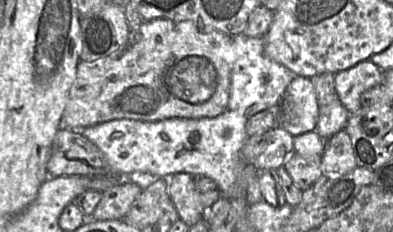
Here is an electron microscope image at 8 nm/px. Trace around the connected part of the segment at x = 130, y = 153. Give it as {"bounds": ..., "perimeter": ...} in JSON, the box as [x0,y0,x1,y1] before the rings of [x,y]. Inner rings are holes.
{"bounds":[79,33,296,198],"perimeter":[[[243,33],[236,34],[232,37],[232,45],[235,50],[235,60],[233,63],[232,71],[231,71],[231,84],[230,84],[230,96],[227,104],[227,108],[223,113],[216,117],[211,118],[167,118],[158,121],[141,121],[141,120],[130,120],[130,119],[114,119],[102,123],[98,123],[92,126],[87,126],[83,129],[79,129],[82,131],[82,135],[92,141],[105,155],[109,173],[110,174],[131,174],[133,172],[142,172],[145,174],[152,174],[161,179],[168,179],[170,176],[177,173],[188,173],[195,177],[206,176],[213,179],[223,196],[228,198],[234,197],[234,184],[237,180],[239,171],[247,164],[241,158],[241,149],[248,139],[248,135],[246,132],[246,123],[250,117],[257,114],[263,110],[275,110],[278,117],[278,108],[281,98],[289,85],[289,83],[296,76],[291,70],[286,68],[285,66],[275,62],[270,59],[264,52],[264,37],[249,37]]]}

